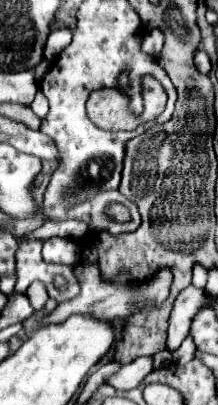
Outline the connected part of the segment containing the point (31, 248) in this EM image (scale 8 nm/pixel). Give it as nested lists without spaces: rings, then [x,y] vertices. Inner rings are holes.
[[[24,241],[20,243],[18,247],[18,253],[16,253],[16,269],[18,269],[18,281],[16,281],[16,291],[18,293],[24,293],[32,281],[44,281],[46,287],[48,287],[48,293],[52,299],[56,301],[62,301],[62,297],[74,297],[80,293],[78,289],[78,281],[76,277],[72,275],[72,267],[68,265],[54,265],[54,263],[44,263],[42,255],[42,243],[38,241]],[[60,275],[68,281],[70,285],[70,291],[68,295],[64,293],[58,293],[56,295],[56,287],[54,287],[54,277]]]

